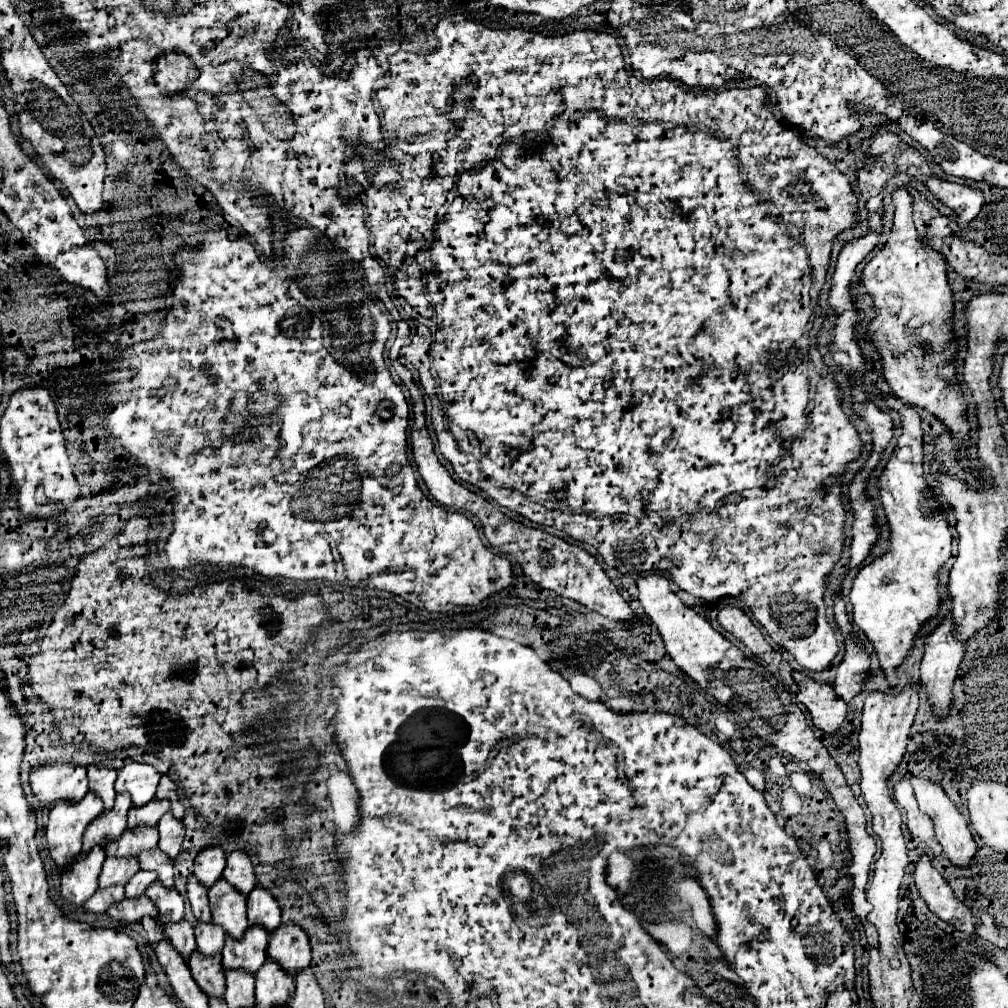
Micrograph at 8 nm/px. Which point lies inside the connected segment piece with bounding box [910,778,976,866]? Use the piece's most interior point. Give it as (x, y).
(952, 831)

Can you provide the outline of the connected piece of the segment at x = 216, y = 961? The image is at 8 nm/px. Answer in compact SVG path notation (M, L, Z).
M194 952L188 960L192 978L208 998L222 998L226 992L220 960L222 956L198 956L198 952Z

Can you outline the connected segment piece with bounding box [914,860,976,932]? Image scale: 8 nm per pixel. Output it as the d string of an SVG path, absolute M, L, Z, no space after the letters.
M918 860L916 872L914 872L916 888L920 896L926 900L930 910L942 918L944 922L952 924L958 930L974 932L976 916L970 912L968 906L964 906L948 886L948 882L940 876L940 872L932 866L930 860Z

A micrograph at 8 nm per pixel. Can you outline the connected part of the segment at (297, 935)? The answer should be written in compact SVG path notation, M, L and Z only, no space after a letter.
M282 924L278 932L270 934L268 958L272 962L278 962L282 970L288 974L304 972L310 966L312 958L306 932L294 924Z

